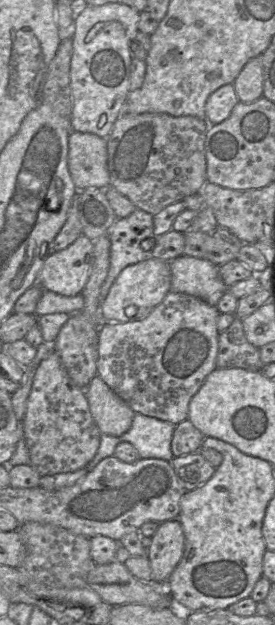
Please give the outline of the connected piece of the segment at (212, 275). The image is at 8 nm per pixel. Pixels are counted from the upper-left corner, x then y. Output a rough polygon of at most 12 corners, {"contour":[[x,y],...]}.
{"contour":[[180,255],[171,290],[216,306],[227,291],[219,266]]}

